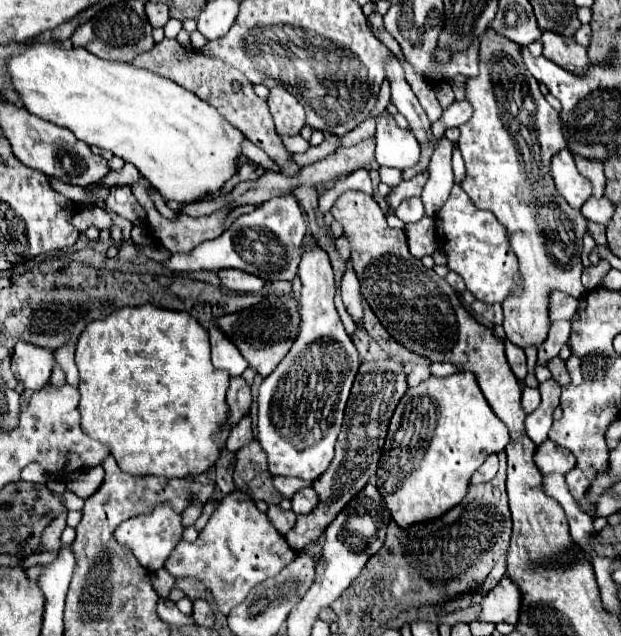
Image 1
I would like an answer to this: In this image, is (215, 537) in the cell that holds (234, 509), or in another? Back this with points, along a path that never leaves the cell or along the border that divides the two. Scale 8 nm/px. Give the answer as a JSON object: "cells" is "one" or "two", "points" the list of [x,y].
{"cells":"one","points":[[223,518]]}

